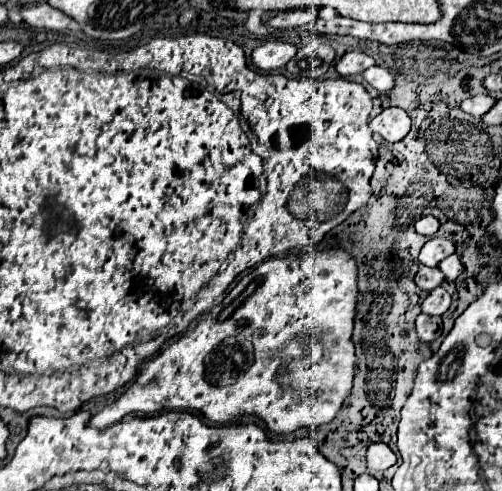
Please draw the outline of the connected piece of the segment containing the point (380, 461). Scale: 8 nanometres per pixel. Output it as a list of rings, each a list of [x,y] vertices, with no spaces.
[[[370,444],[368,448],[368,470],[378,472],[396,464],[396,454],[386,444]]]

